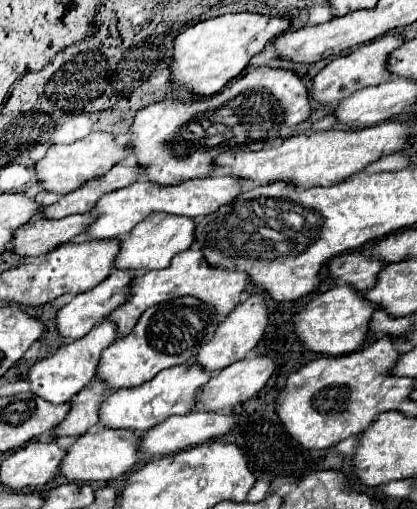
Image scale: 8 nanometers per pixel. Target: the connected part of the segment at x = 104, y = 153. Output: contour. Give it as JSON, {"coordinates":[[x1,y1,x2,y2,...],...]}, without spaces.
{"coordinates":[[93,132,85,136,83,140,77,140,73,144,53,144,49,146,45,158,37,162,37,178,41,180,43,188,49,192,61,192,67,194,83,182,89,182,93,178,103,176,109,172,117,162,131,156,131,146,121,146,115,142,115,136,111,132]]}

